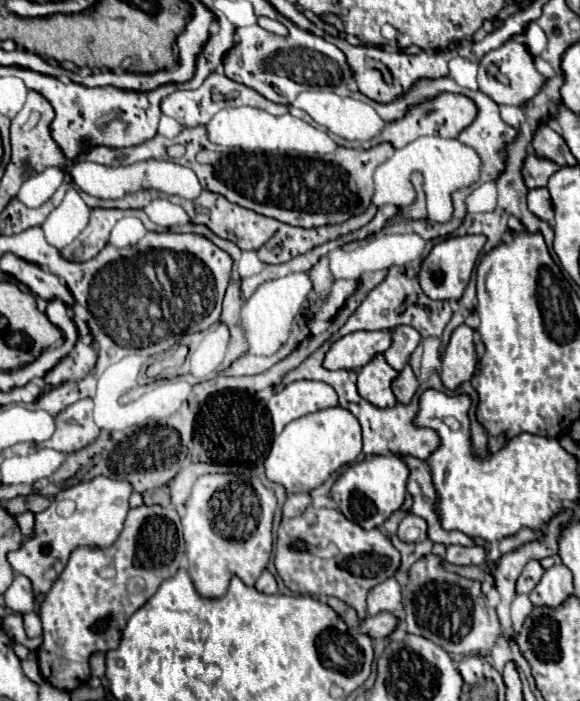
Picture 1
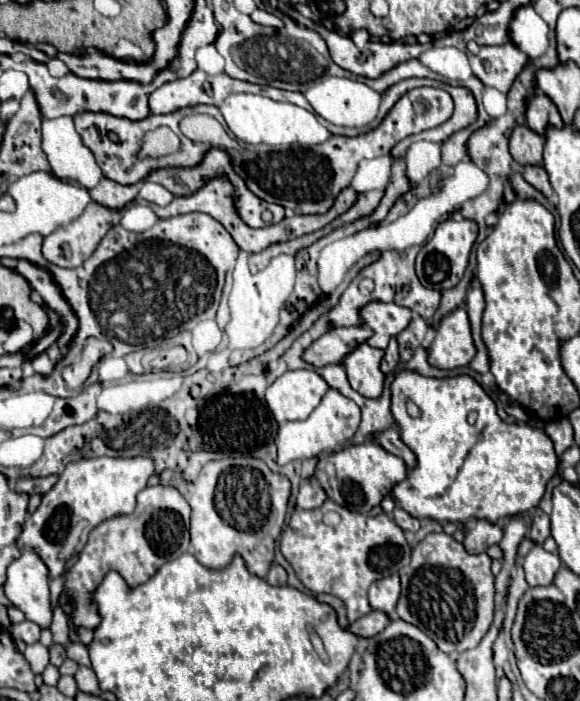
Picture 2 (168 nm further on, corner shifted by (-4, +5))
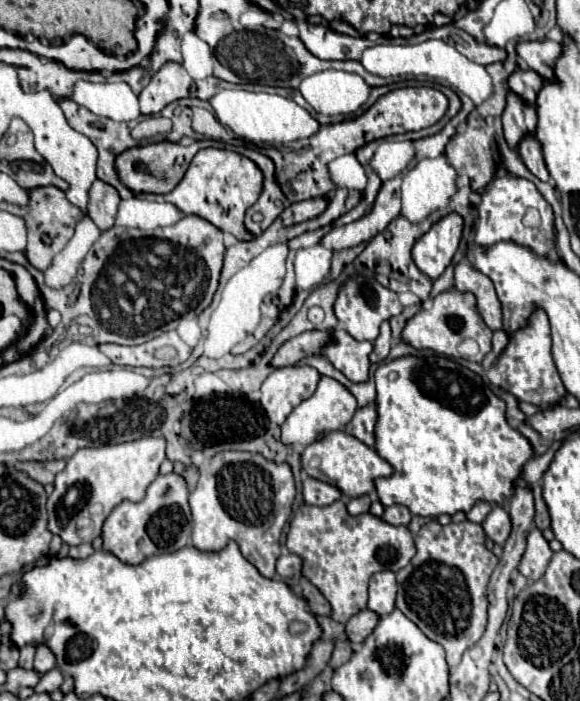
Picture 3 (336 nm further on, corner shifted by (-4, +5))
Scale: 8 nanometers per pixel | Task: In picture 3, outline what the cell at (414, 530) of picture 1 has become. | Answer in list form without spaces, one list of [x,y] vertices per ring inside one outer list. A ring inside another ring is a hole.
[[[392,505],[392,507],[386,507],[386,509],[384,509],[382,519],[388,521],[388,523],[392,523],[392,525],[408,525],[410,519],[412,519],[412,513],[408,511],[408,507]]]

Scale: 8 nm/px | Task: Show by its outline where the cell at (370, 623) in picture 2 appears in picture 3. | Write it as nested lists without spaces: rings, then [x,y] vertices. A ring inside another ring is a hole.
[[[364,609],[360,613],[356,613],[348,623],[346,623],[346,635],[352,643],[362,643],[376,627],[376,623],[380,621],[380,617],[370,611],[370,609]]]

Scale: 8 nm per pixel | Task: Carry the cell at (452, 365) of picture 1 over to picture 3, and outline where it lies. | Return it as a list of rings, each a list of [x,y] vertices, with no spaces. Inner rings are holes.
[[[456,289],[436,295],[428,309],[420,309],[412,319],[408,319],[408,323],[402,331],[402,337],[414,349],[432,349],[446,357],[465,358],[473,362],[479,360],[478,363],[481,363],[486,353],[490,353],[490,349],[492,349],[492,343],[490,343],[492,331],[486,327],[486,323],[478,315],[474,295],[460,293]],[[464,339],[467,341],[466,345],[460,345],[460,341]],[[477,345],[480,349],[477,349]],[[478,350],[480,351],[478,352]]]

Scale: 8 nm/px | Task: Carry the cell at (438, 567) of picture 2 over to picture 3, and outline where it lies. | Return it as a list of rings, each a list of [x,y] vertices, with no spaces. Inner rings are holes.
[[[438,521],[426,523],[414,537],[416,555],[396,573],[398,597],[396,607],[418,625],[418,629],[446,649],[450,669],[460,663],[462,653],[478,643],[486,629],[488,579],[498,559],[484,545],[482,525],[462,521],[442,527]]]

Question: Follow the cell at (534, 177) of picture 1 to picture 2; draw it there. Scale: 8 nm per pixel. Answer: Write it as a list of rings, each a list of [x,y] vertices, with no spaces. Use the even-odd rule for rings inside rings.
[[[526,123],[514,127],[510,137],[510,155],[520,165],[542,163],[542,149],[544,149],[544,135],[532,131]]]

